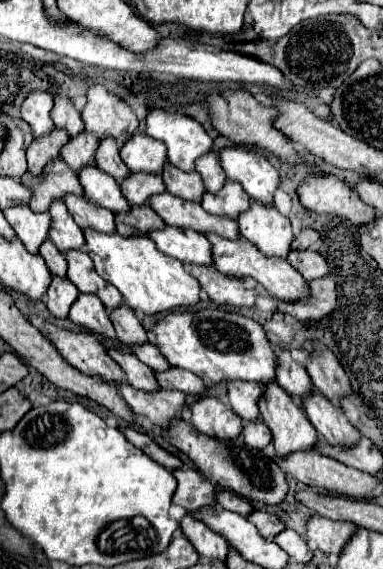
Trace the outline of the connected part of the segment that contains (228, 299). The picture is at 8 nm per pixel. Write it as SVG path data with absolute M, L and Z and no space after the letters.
M191 265L191 275L201 283L207 295L219 305L253 307L258 293L264 293L262 286L254 279L231 279L231 275L219 273L215 267Z

